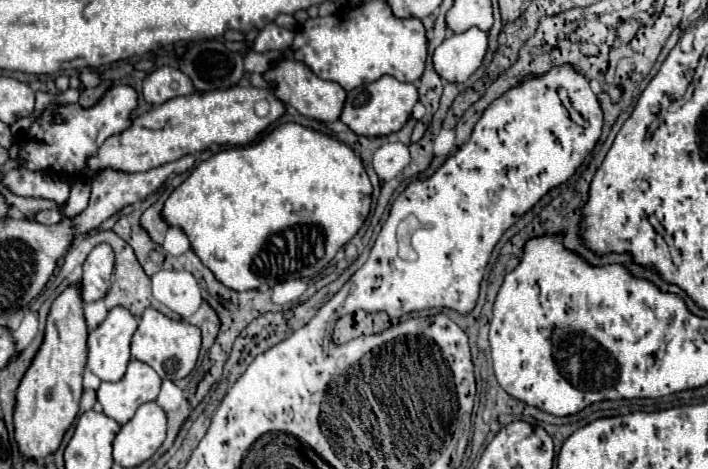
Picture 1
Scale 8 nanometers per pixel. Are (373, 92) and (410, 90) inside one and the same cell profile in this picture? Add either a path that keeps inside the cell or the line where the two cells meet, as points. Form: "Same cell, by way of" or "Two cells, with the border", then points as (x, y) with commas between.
Same cell, by way of (391, 87)

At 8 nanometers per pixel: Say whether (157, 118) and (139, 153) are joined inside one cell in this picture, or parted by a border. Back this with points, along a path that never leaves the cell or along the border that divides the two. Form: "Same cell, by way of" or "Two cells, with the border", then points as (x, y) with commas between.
Same cell, by way of (135, 125)

